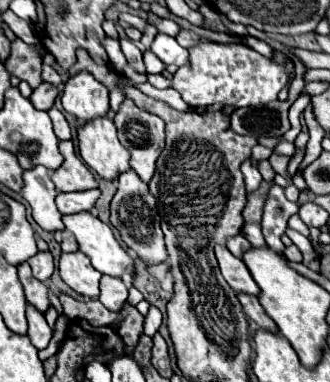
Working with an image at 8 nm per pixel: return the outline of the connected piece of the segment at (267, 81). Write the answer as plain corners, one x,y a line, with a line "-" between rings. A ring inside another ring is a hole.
200,43
198,47
194,47
194,51
190,51
190,67
180,67
174,73
172,87
190,107
208,107
212,103
246,107
274,101
280,89
288,85
288,81
290,73
282,63
262,57
242,43

